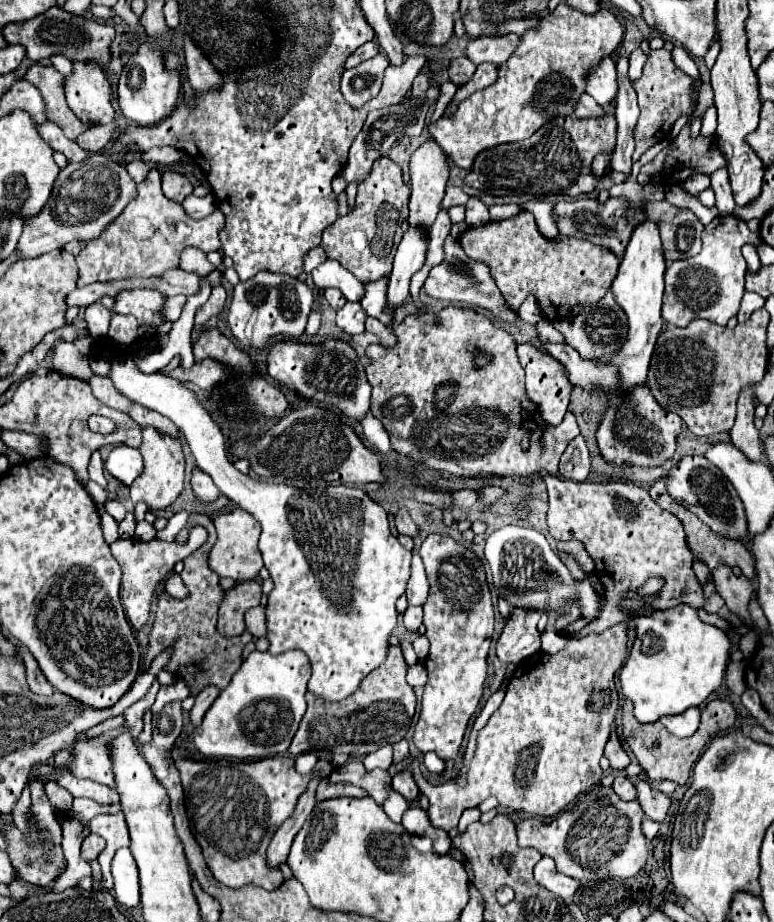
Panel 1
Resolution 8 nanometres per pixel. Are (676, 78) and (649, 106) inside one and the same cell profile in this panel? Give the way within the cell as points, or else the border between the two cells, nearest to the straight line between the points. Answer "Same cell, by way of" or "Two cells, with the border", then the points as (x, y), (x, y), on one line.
Same cell, by way of (664, 92)

